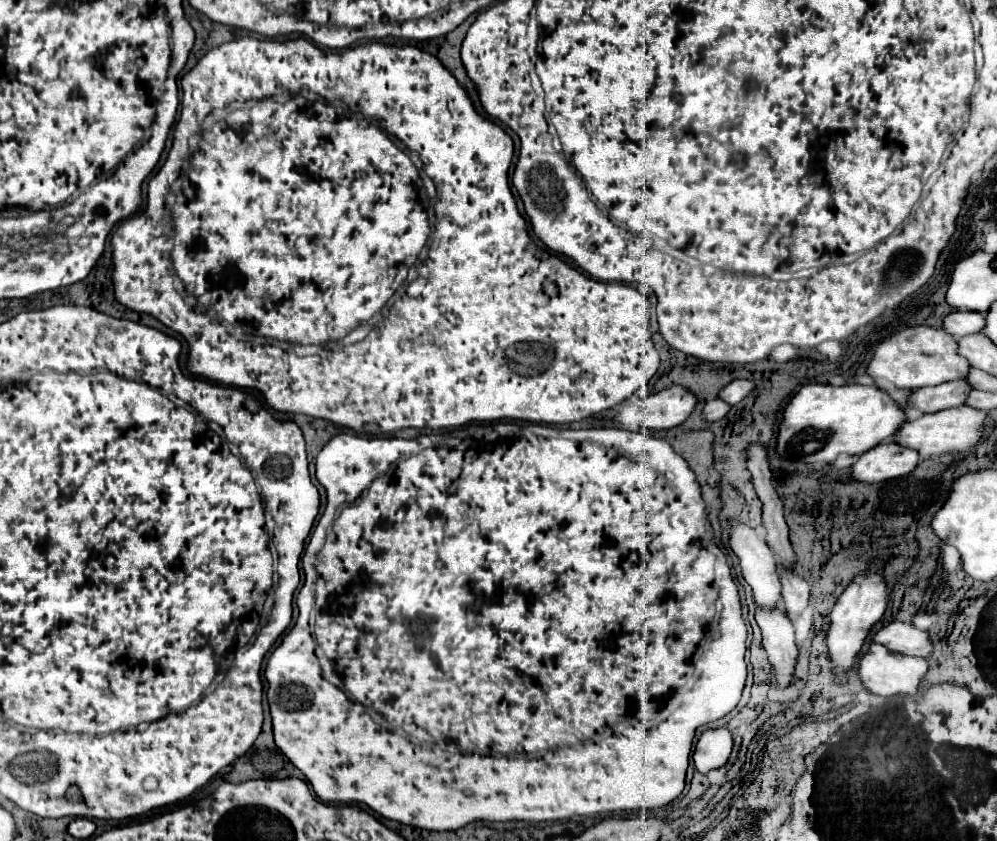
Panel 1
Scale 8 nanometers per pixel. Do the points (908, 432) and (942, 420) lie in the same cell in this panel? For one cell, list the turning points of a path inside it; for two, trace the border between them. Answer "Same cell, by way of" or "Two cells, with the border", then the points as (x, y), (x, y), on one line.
Same cell, by way of (924, 422)

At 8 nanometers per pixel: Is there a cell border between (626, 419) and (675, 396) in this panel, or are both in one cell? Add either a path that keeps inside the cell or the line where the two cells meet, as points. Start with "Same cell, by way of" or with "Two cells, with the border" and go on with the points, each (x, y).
Same cell, by way of (652, 408)

